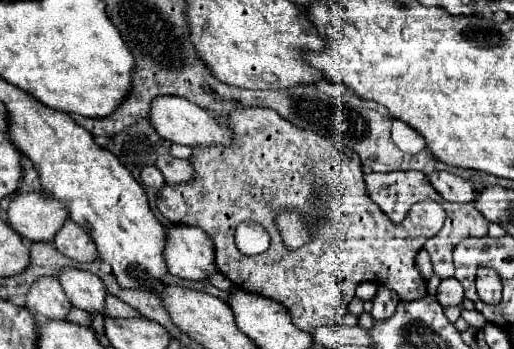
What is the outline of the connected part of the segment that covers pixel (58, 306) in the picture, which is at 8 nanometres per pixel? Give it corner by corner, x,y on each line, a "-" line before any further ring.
39,278
29,290
27,308
49,320
65,320
73,308
57,278

